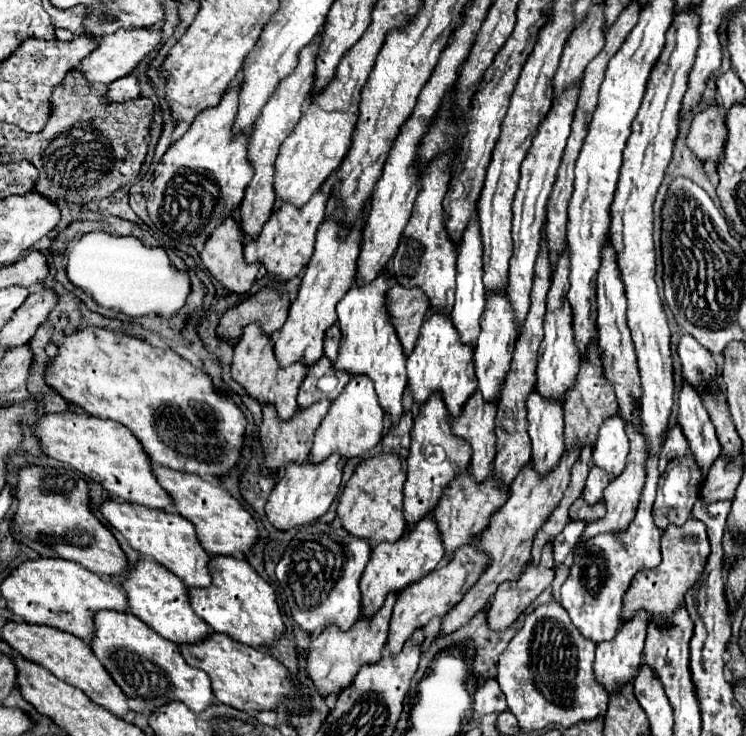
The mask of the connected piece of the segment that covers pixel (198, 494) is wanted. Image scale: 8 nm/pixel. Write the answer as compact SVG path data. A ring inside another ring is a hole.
M154 467L154 475L160 487L166 493L170 493L174 509L194 525L198 541L204 547L204 551L212 555L242 555L250 551L250 547L256 543L258 539L256 521L224 487L204 481L198 475L168 471L168 467Z

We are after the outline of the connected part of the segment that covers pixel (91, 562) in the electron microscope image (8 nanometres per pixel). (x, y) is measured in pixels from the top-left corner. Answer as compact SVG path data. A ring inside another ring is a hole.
M24 465L18 469L14 495L18 499L18 507L12 517L12 537L16 541L32 547L42 557L76 561L102 577L126 573L126 555L122 553L110 529L104 527L90 511L88 483L80 479L72 467Z

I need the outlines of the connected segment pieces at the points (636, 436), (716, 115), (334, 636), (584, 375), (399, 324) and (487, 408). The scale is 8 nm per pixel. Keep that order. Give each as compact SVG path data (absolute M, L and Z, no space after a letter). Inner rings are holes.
M626 425L626 433L630 439L630 455L628 455L628 467L624 469L624 473L620 473L604 491L604 505L606 505L606 515L600 521L588 523L584 529L584 535L580 537L580 543L584 543L584 539L592 539L592 535L600 535L600 533L616 533L616 531L624 531L628 529L628 523L632 523L634 515L636 515L636 507L638 507L638 499L642 495L642 487L644 487L644 479L646 479L646 471L644 471L644 459L646 459L646 443L644 443L644 435L640 435L638 431L634 431L632 425Z
M720 103L710 105L694 115L686 135L686 145L700 161L712 161L718 167L720 159L724 159L726 131L726 109Z
M390 593L386 597L384 607L374 617L370 617L370 619L360 617L344 633L338 627L326 627L314 641L310 641L308 651L306 651L306 677L314 683L316 691L322 697L340 693L344 687L350 687L352 679L356 677L356 673L360 671L360 667L364 663L378 663L382 659L394 603L396 603L396 593Z
M592 341L592 349L588 349L588 359L580 365L576 385L568 391L566 403L564 403L564 437L566 437L566 451L572 447L594 447L596 445L596 435L604 419L612 417L618 413L618 403L616 395L610 383L604 381L602 375L602 361L598 355L596 341Z
M396 283L388 289L388 311L392 311L392 327L396 327L400 345L408 355L416 345L424 319L428 317L428 299L420 289L406 289Z
M476 391L464 405L462 415L450 421L452 433L472 447L470 473L474 481L484 481L492 473L492 459L496 455L494 435L496 403L484 403L480 391Z

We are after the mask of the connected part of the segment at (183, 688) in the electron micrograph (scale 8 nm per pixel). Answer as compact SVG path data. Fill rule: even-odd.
M96 611L96 635L90 641L92 653L124 691L126 697L142 699L150 709L158 709L172 701L182 701L192 711L200 713L212 705L212 687L208 675L184 663L178 645L160 637L146 623L128 611Z

